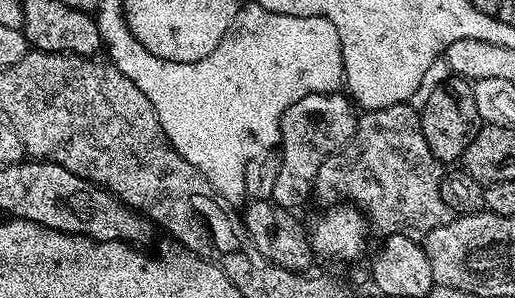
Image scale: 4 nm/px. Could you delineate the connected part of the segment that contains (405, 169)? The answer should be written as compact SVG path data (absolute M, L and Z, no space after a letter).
M409 104L388 106L382 110L362 113L357 119L357 131L353 137L333 154L327 155L313 181L313 194L326 207L338 204L352 204L365 215L370 227L381 236L402 234L408 238L423 240L435 228L448 222L451 211L443 204L441 175L443 163L427 146L423 136L421 116Z

